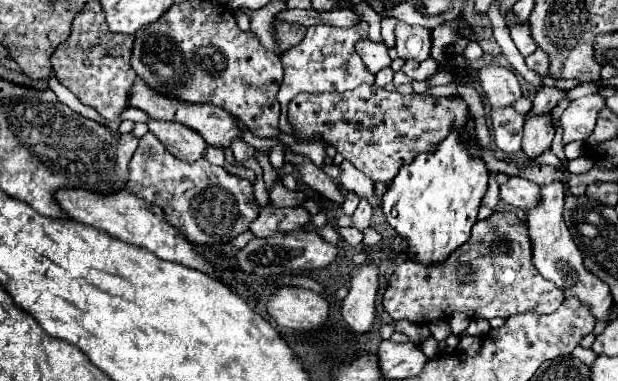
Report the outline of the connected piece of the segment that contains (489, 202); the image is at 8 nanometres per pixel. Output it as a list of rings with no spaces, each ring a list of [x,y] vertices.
[[[490,174],[489,182],[488,182],[488,189],[482,199],[482,204],[489,207],[493,212],[496,211],[496,205],[499,199],[499,185],[497,183],[495,175]]]

